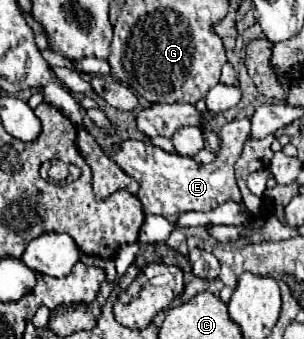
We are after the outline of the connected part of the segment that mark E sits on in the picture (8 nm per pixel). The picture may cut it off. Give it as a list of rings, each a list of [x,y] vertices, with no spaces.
[[[251,117],[225,123],[219,129],[221,151],[217,153],[217,159],[207,165],[195,163],[191,157],[167,153],[151,143],[147,147],[147,143],[133,141],[133,139],[127,139],[115,145],[111,159],[135,179],[141,179],[145,175],[145,181],[137,181],[139,183],[137,197],[143,203],[145,213],[171,219],[185,211],[209,211],[225,201],[241,201],[241,191],[235,181],[233,165],[241,155],[241,149],[243,149],[245,139],[249,137],[249,131],[251,131]]]

